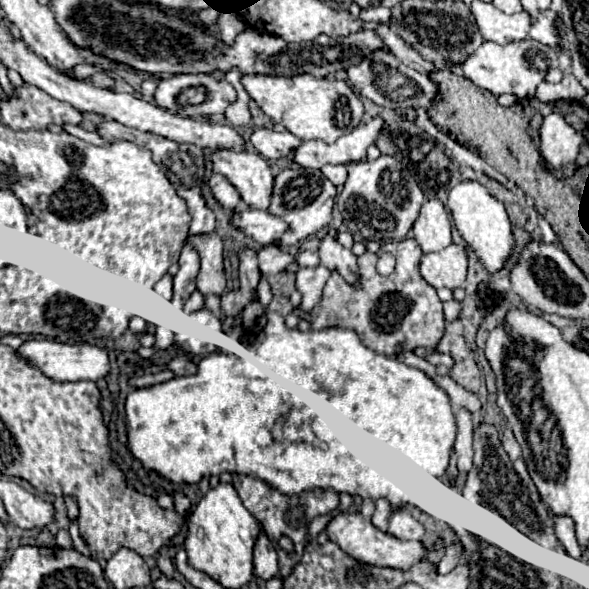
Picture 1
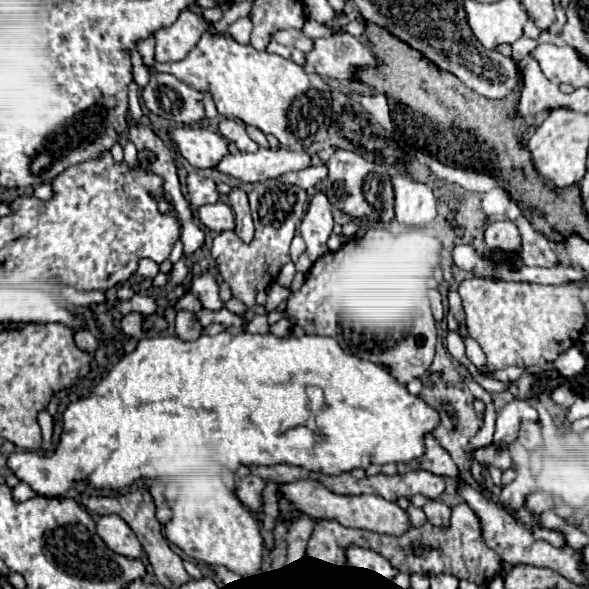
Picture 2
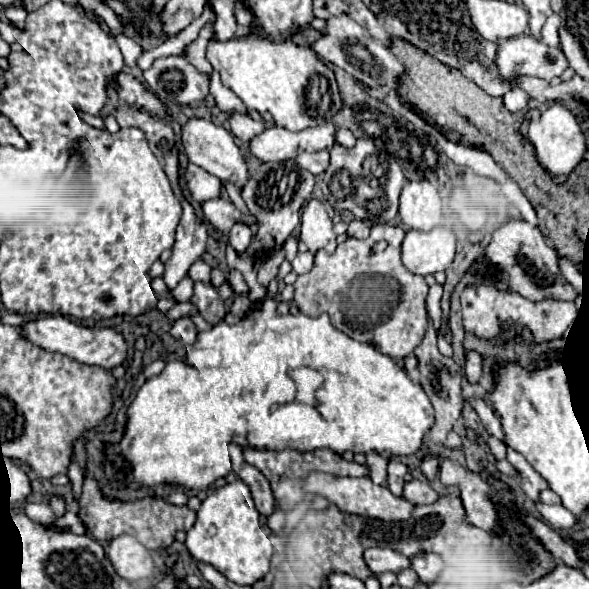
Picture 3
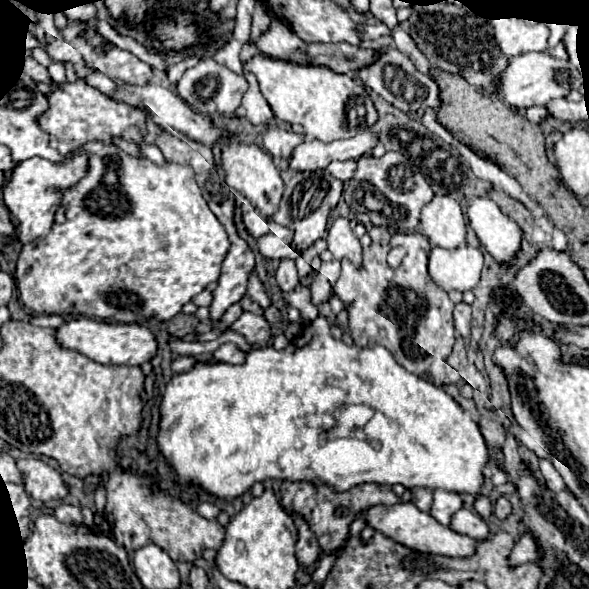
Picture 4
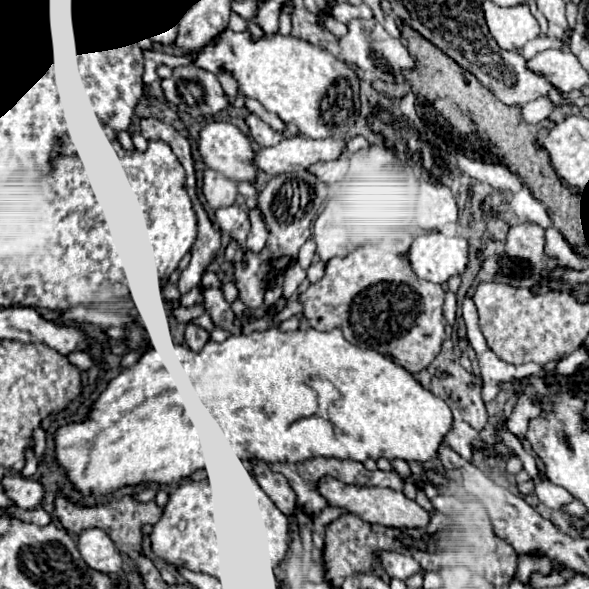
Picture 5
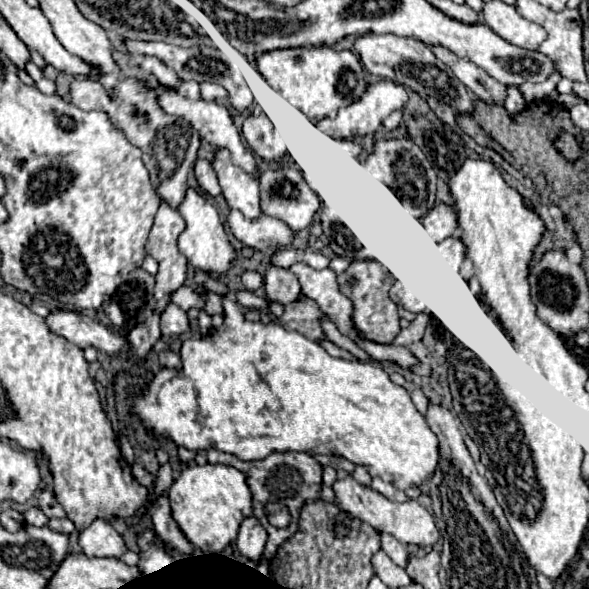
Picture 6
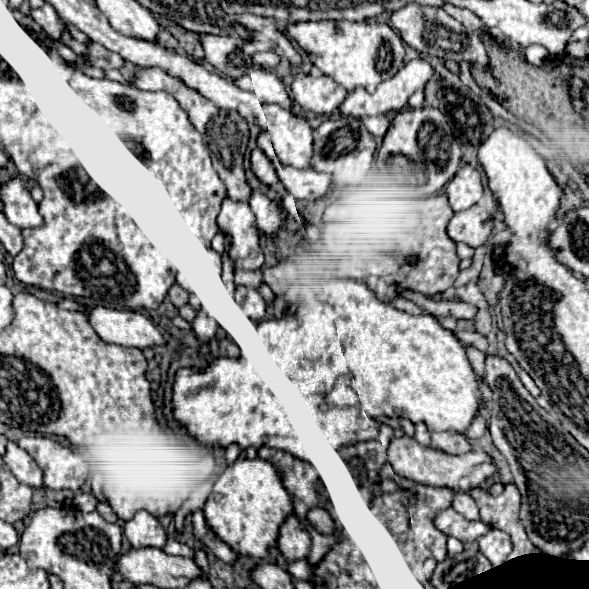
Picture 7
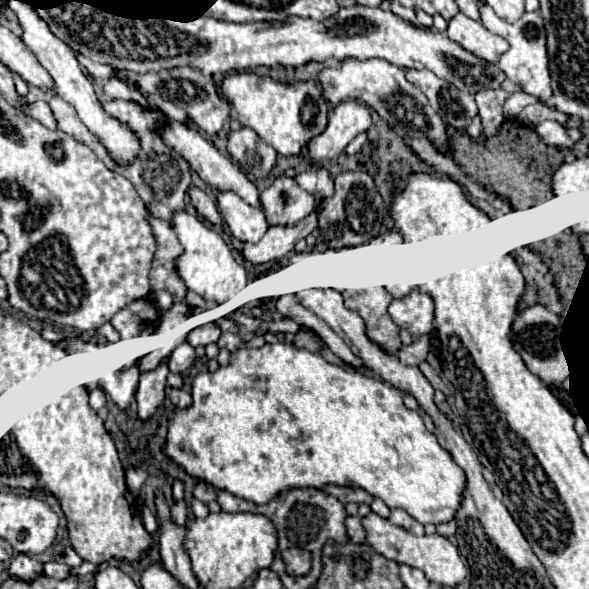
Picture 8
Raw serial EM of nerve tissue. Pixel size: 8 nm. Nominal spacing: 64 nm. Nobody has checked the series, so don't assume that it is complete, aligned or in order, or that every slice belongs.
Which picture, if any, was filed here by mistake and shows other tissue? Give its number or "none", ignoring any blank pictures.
none

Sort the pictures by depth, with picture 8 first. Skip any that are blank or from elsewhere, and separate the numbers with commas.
8, 6, 7, 1, 4, 3, 5, 2

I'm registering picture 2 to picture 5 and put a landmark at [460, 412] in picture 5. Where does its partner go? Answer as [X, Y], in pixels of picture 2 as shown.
[453, 416]

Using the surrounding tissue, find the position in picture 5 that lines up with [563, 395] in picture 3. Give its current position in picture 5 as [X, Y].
[583, 405]

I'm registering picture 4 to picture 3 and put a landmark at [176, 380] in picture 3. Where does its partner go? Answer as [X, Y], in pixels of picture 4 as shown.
[201, 373]

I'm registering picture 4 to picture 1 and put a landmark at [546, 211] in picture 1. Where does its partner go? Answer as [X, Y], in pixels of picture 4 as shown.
[568, 232]

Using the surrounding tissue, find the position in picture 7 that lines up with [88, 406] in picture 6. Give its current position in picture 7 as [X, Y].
[144, 404]

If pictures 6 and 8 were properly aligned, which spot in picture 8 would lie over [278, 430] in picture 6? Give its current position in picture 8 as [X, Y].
[296, 462]

